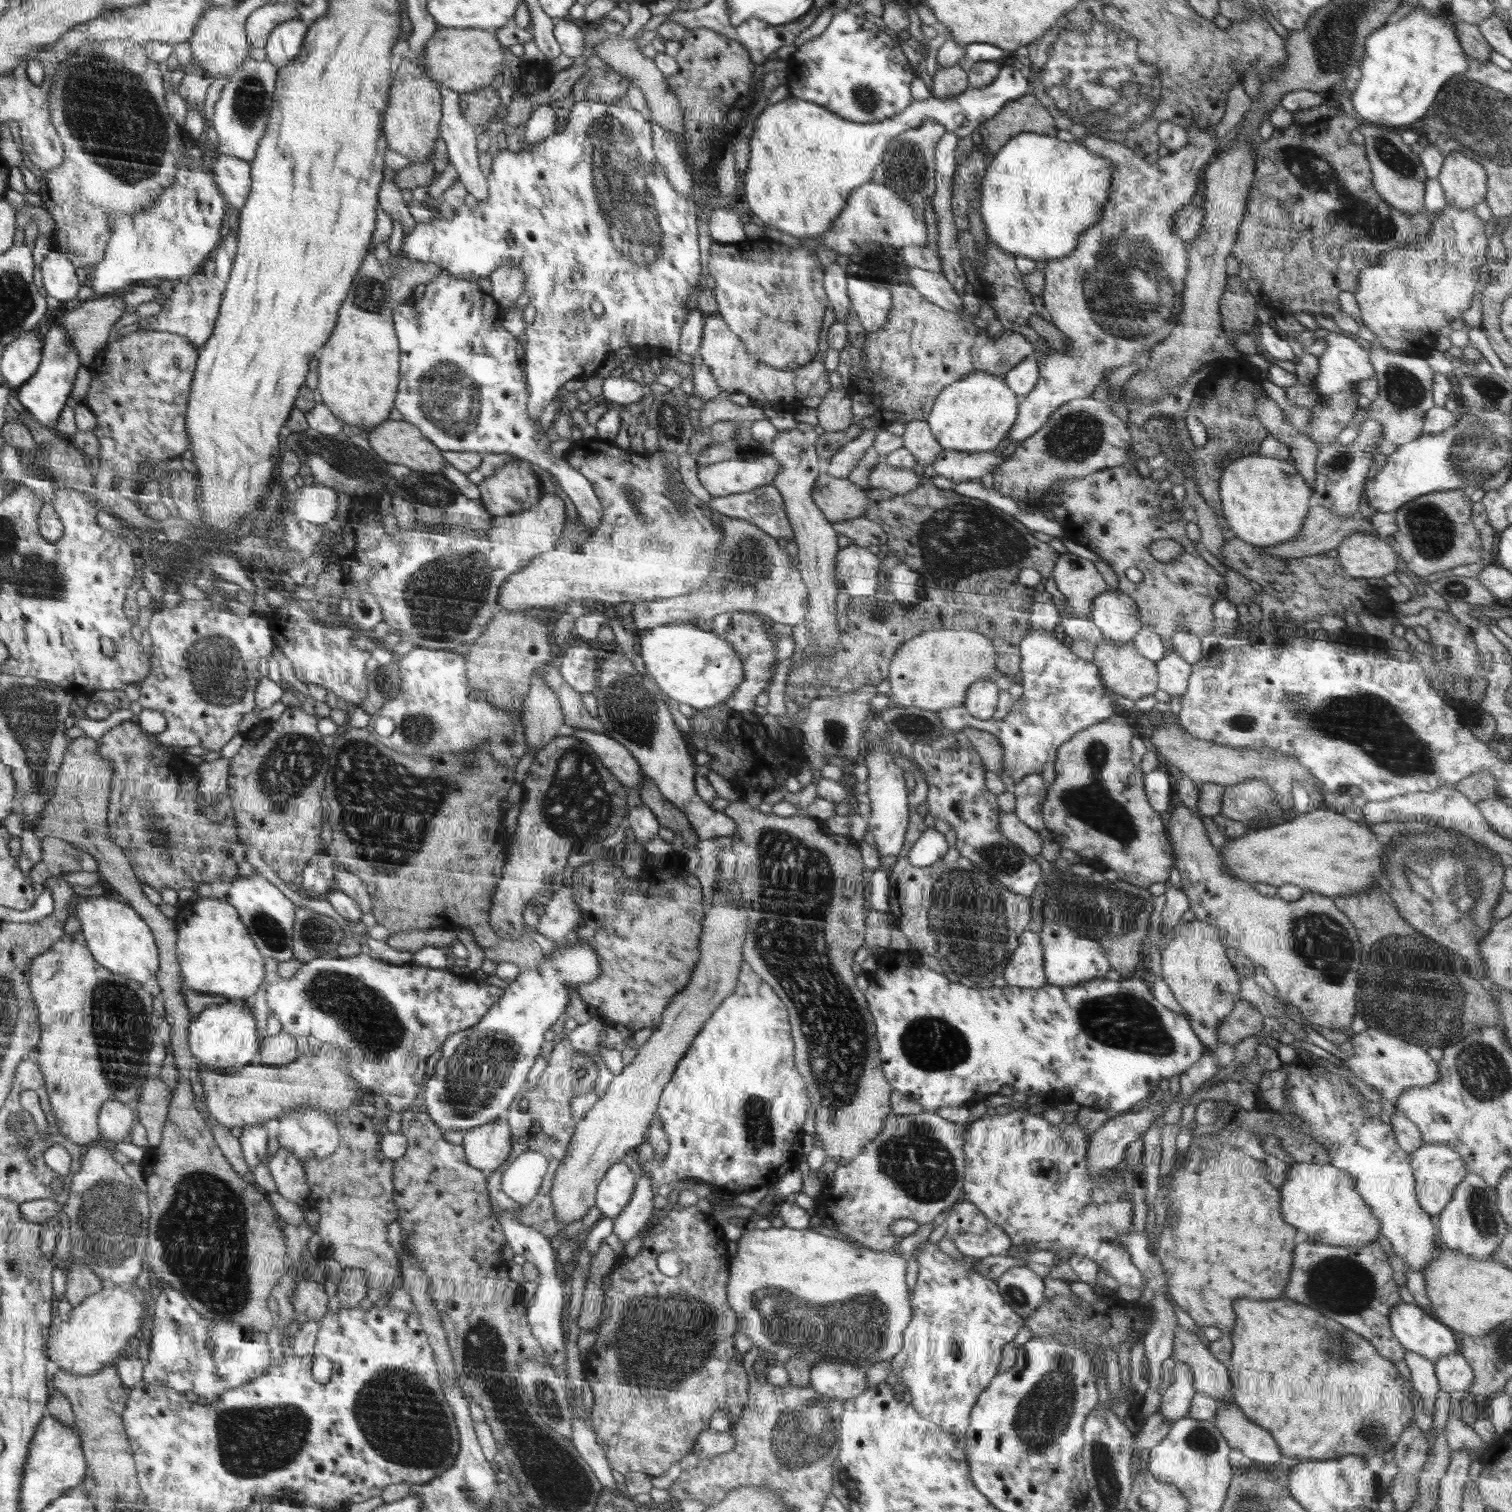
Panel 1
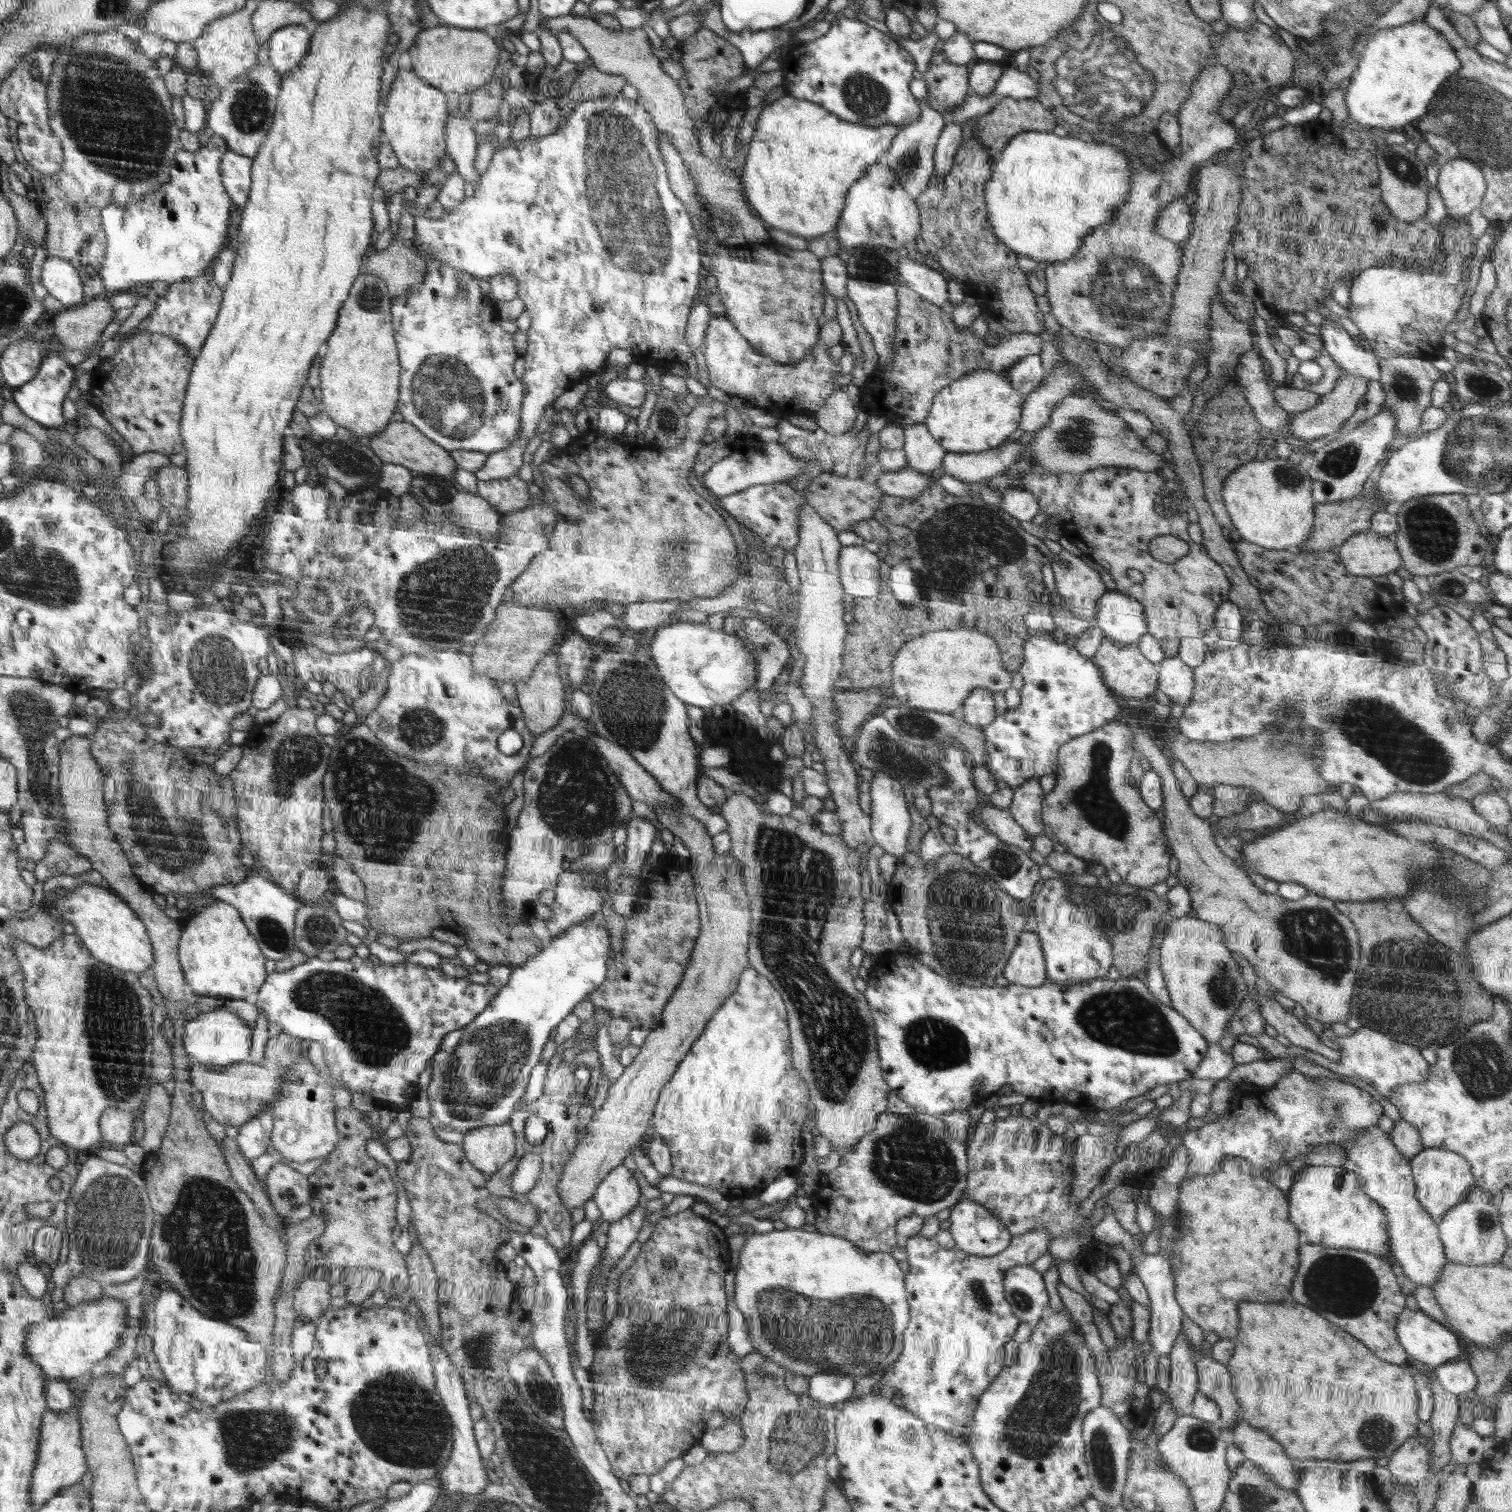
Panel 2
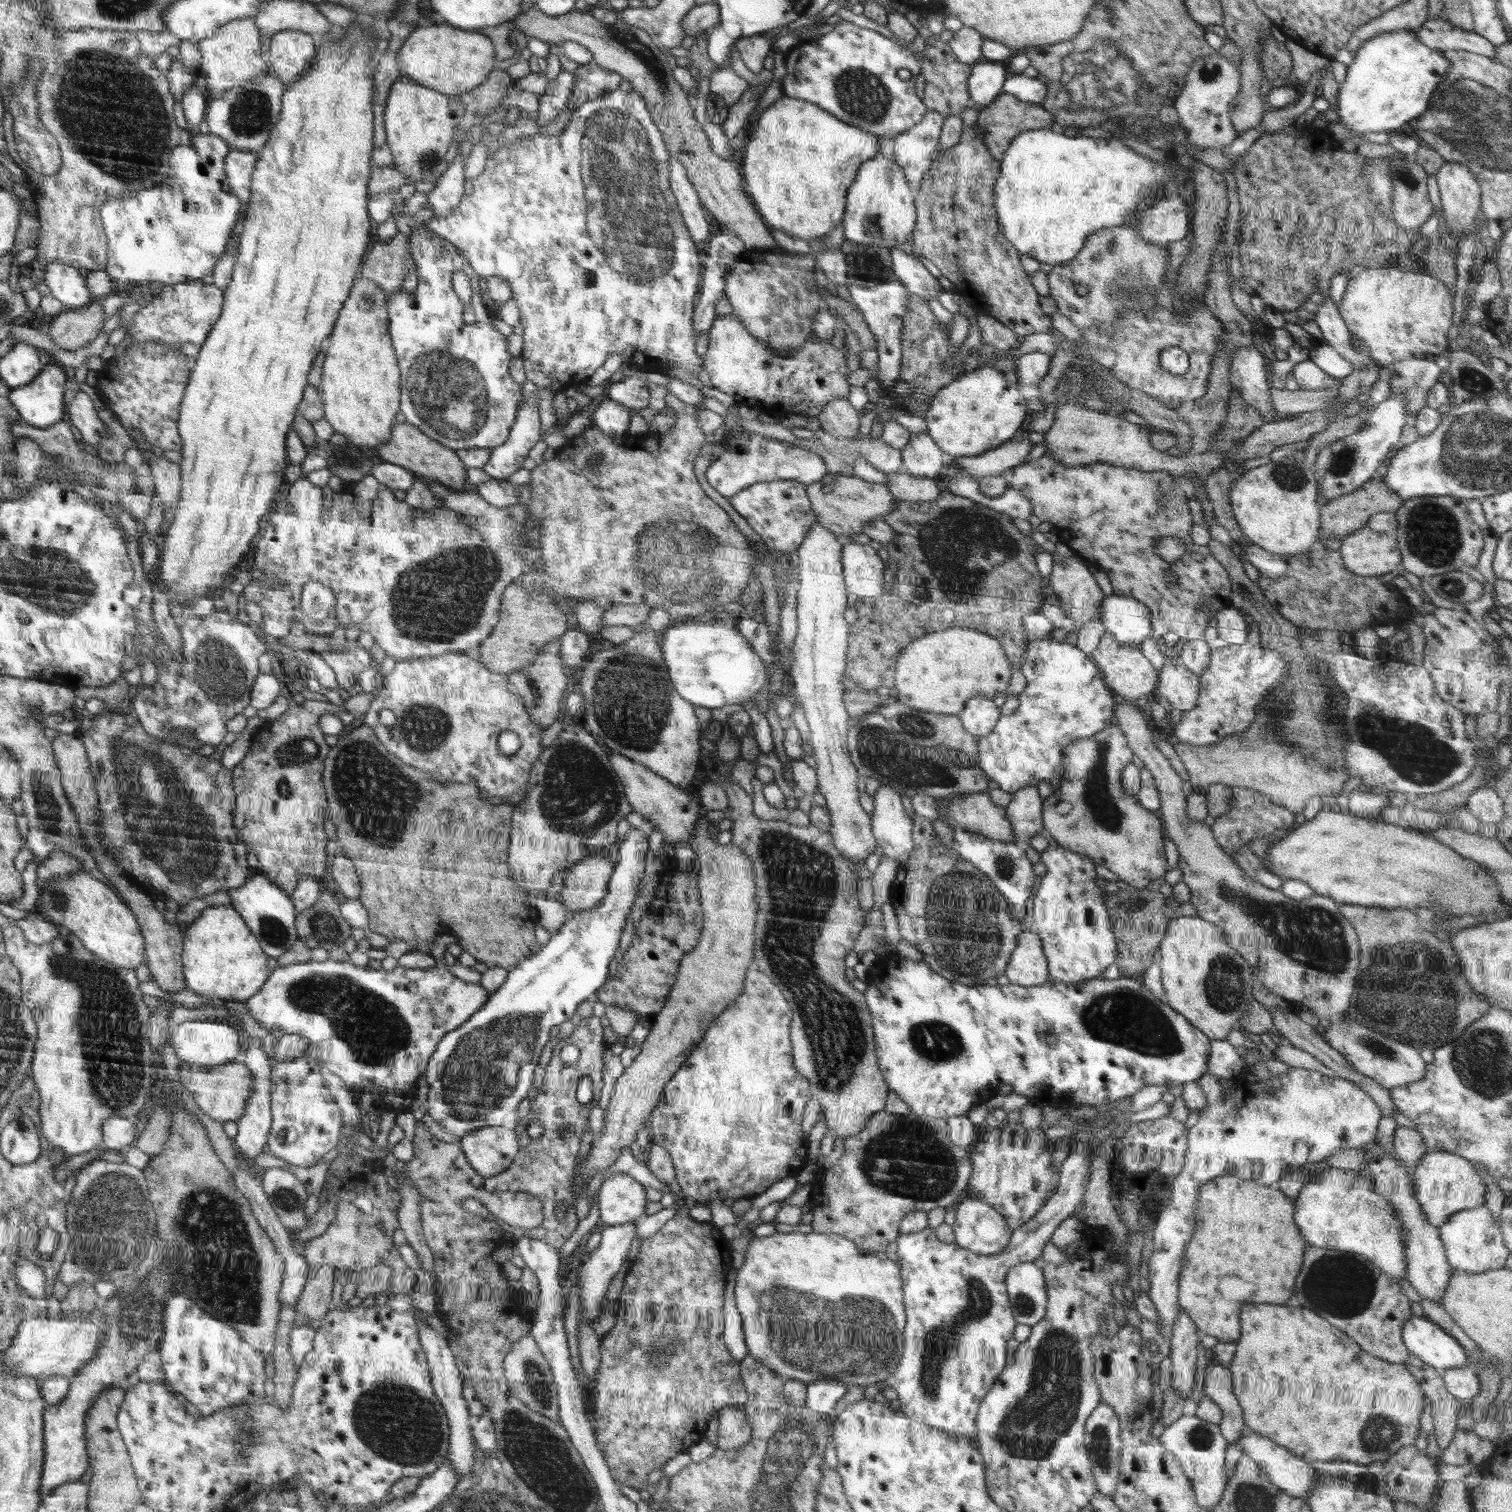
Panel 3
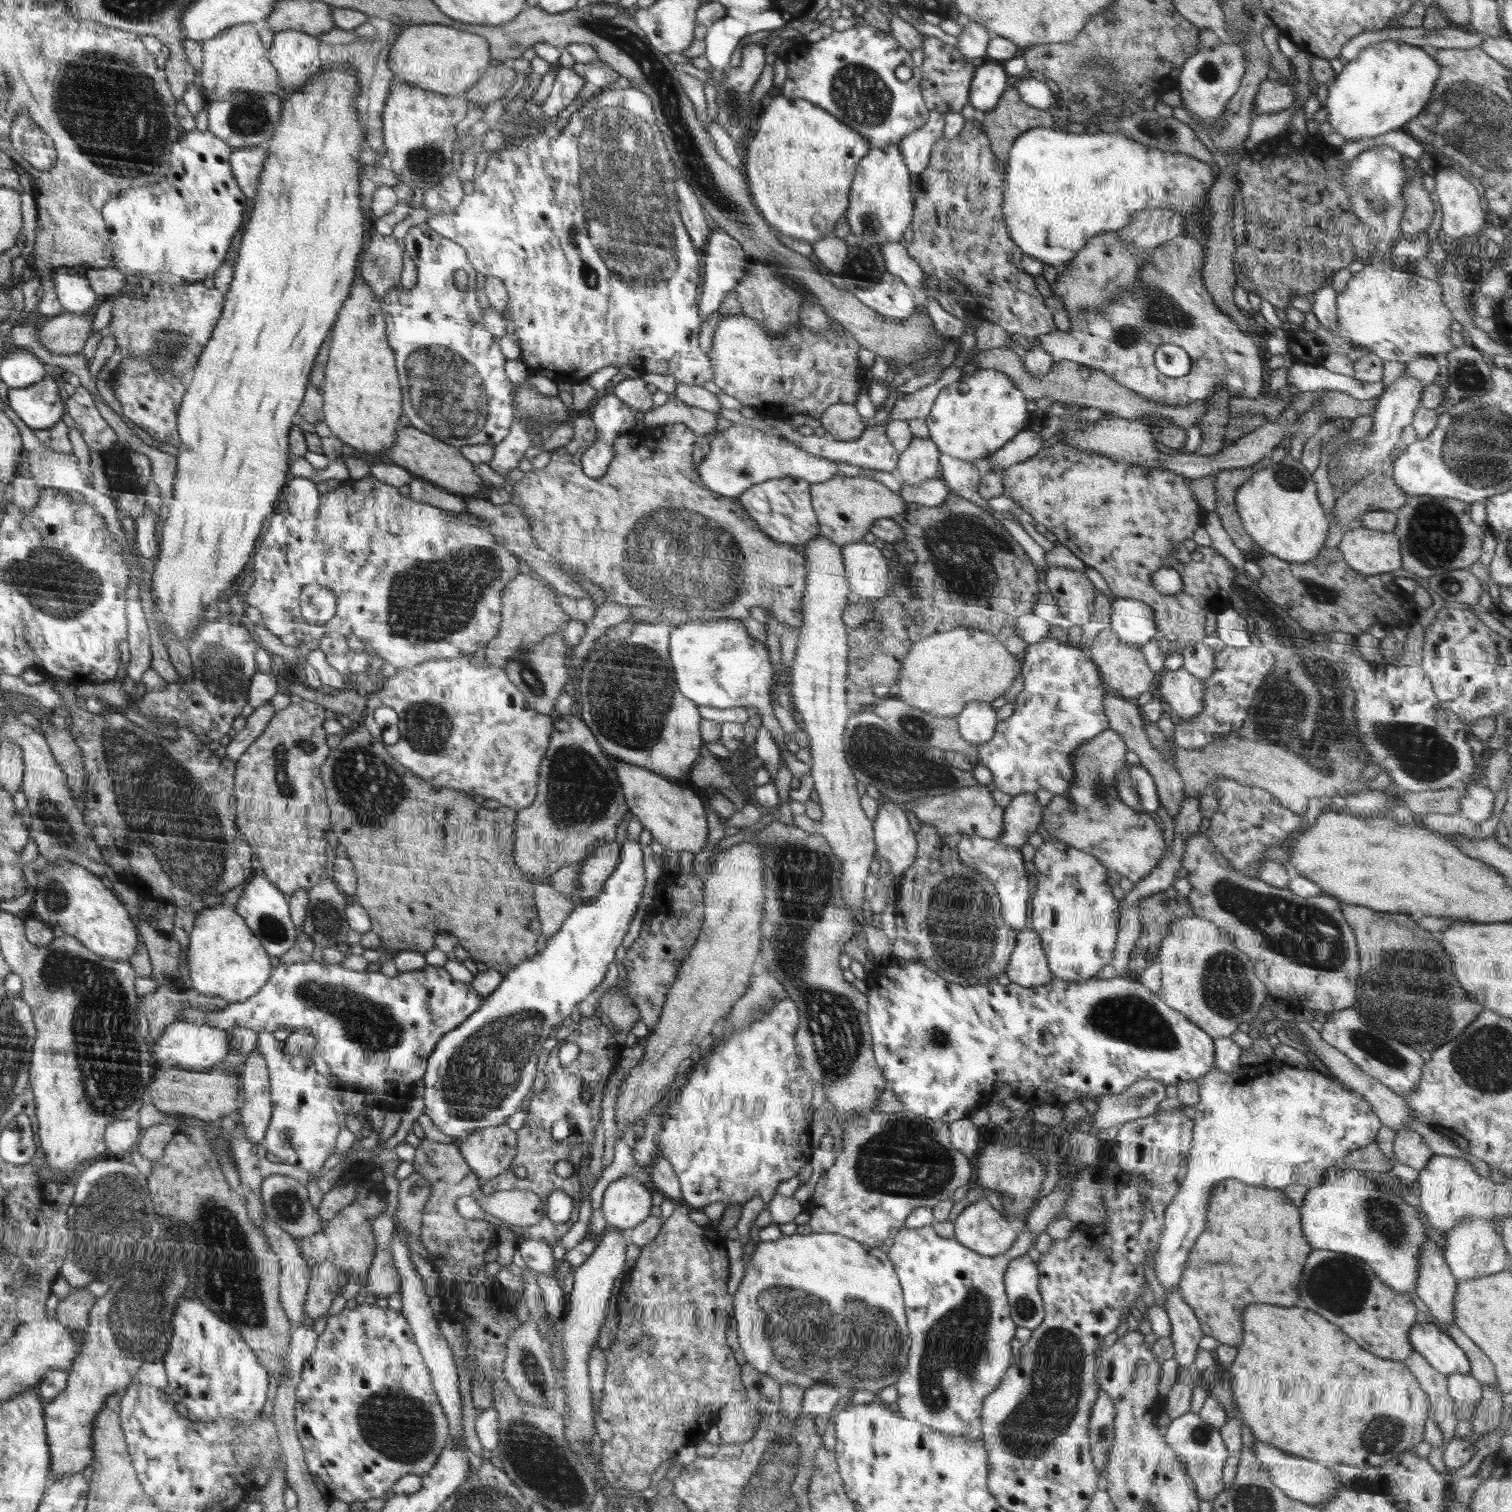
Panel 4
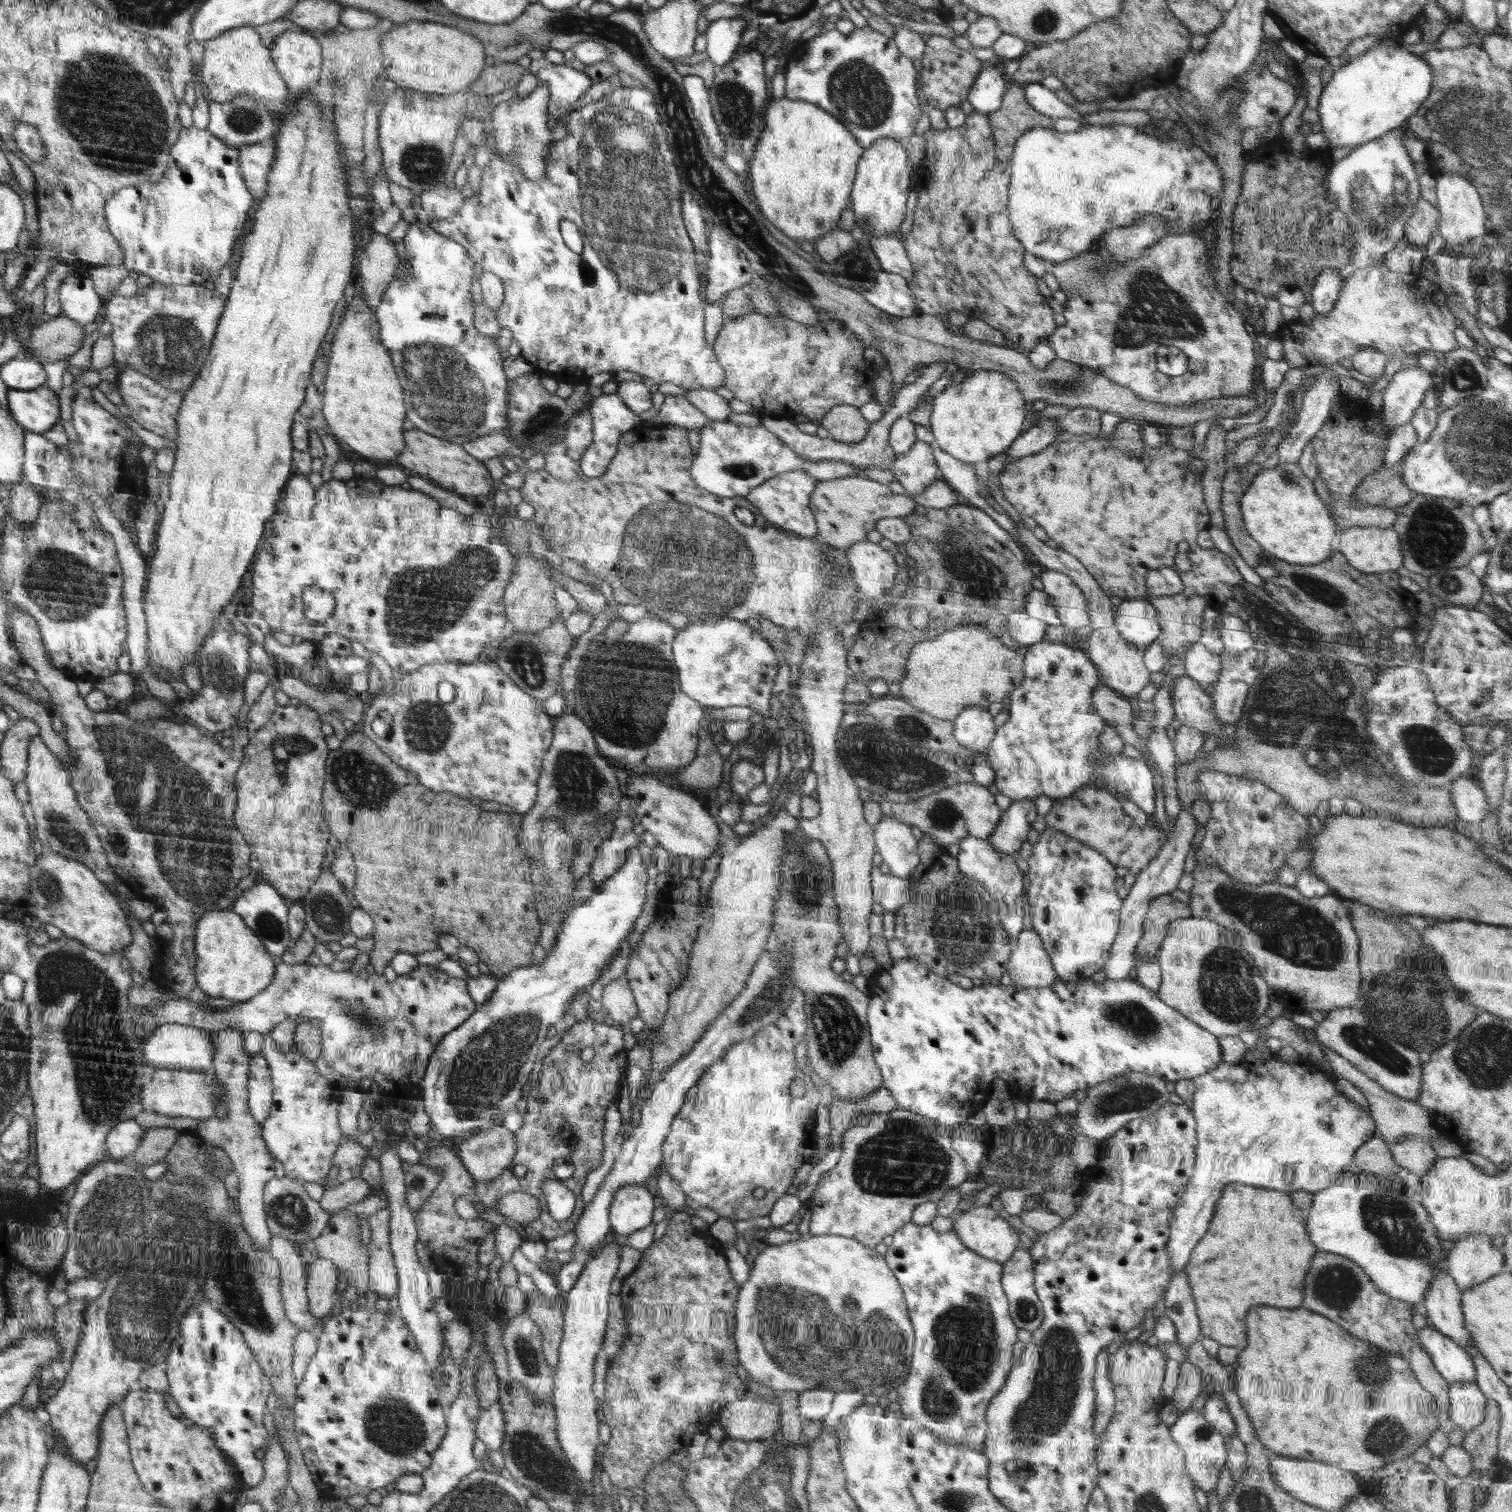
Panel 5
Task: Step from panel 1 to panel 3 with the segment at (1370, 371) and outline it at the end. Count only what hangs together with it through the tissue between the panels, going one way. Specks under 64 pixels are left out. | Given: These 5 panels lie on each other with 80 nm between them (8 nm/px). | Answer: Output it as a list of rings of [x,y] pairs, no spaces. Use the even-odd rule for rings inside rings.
[[[1326,294],[1326,300],[1318,307],[1313,318],[1320,328],[1322,340],[1330,345],[1338,354],[1341,354],[1355,370],[1373,364],[1370,355],[1367,353],[1356,352],[1351,342],[1351,334],[1346,328],[1344,319],[1340,316],[1338,306]]]

